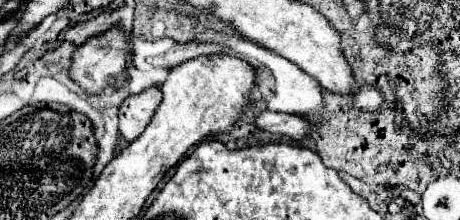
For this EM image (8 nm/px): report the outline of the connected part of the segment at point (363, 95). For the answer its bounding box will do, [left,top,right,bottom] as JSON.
[353,85,383,111]

